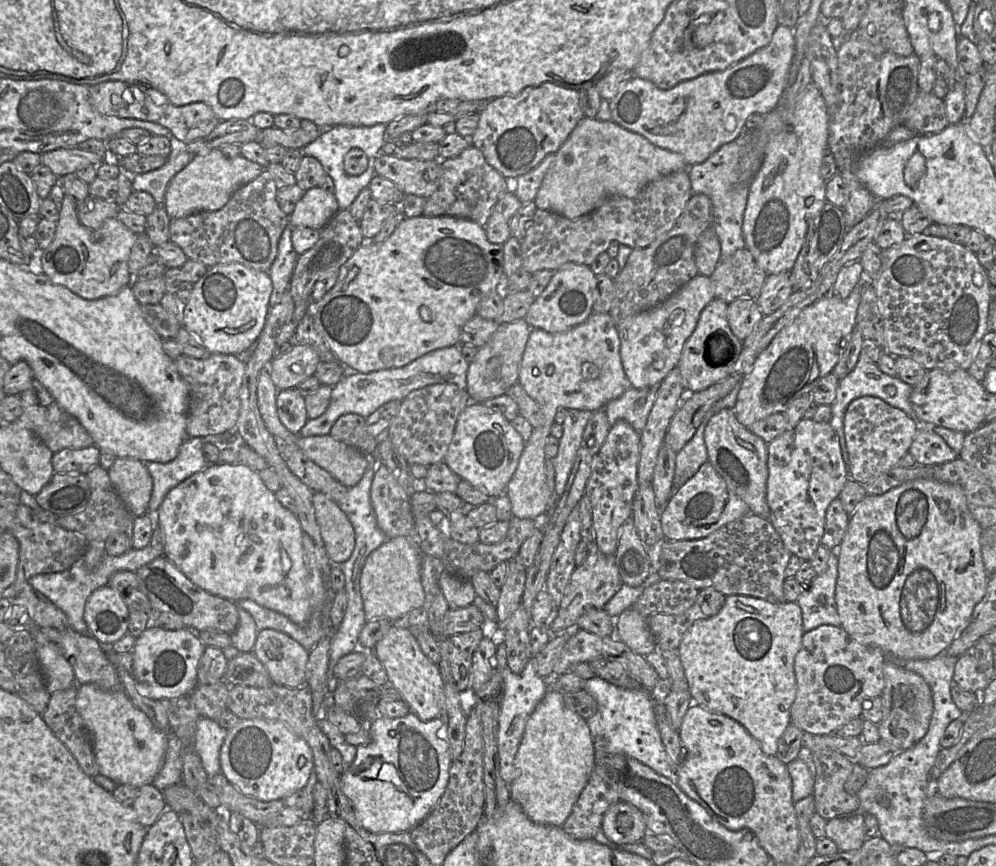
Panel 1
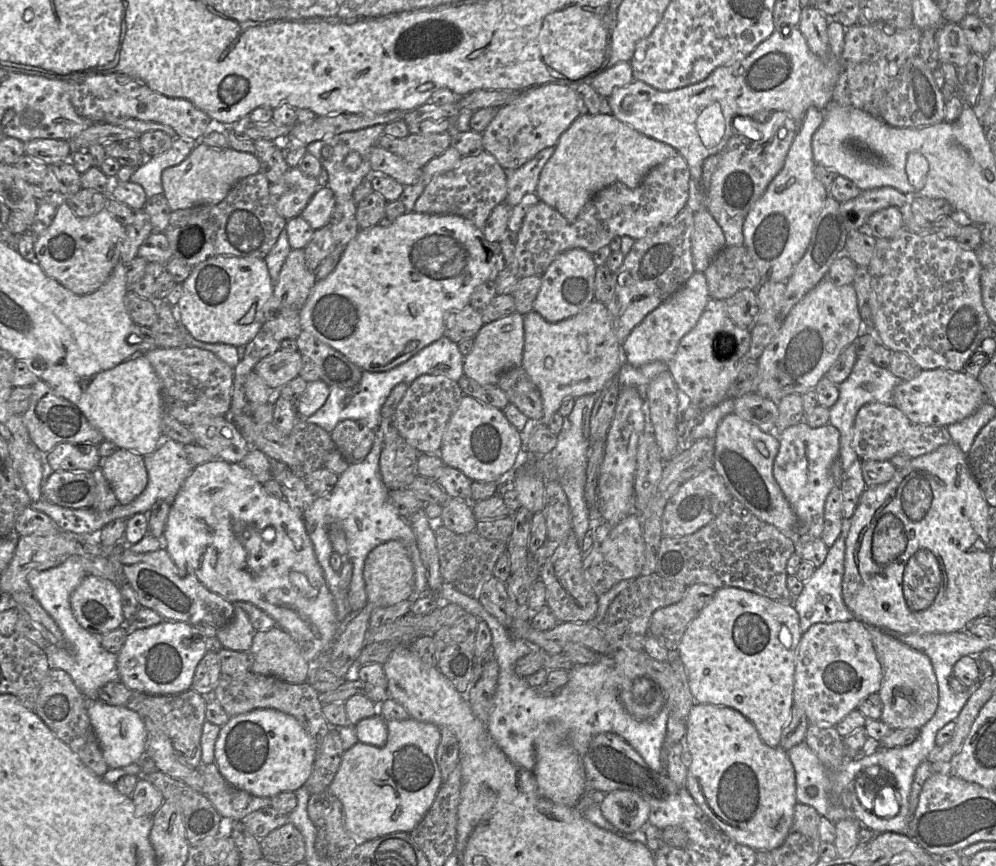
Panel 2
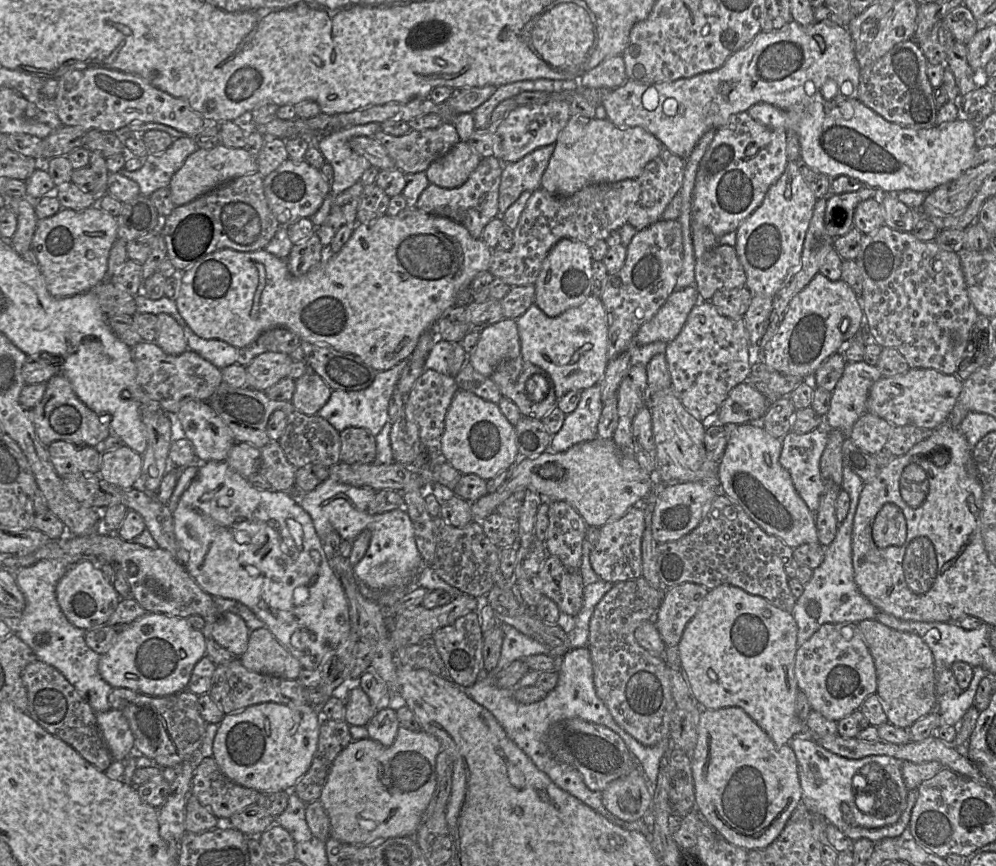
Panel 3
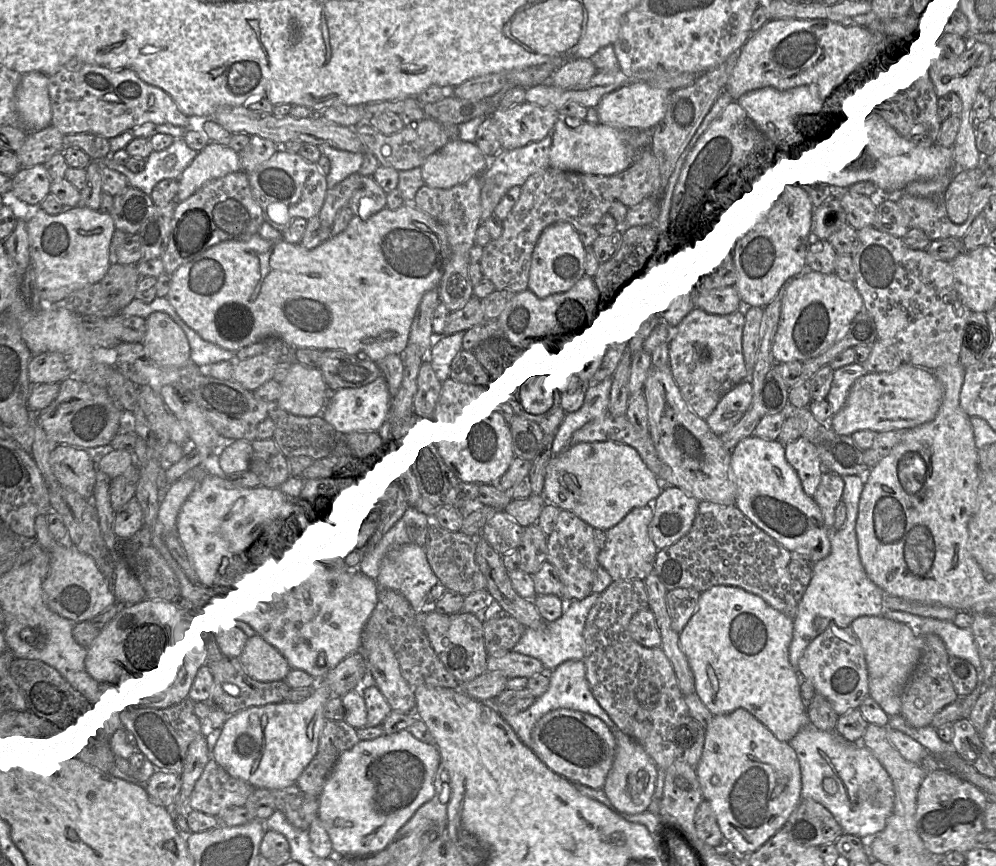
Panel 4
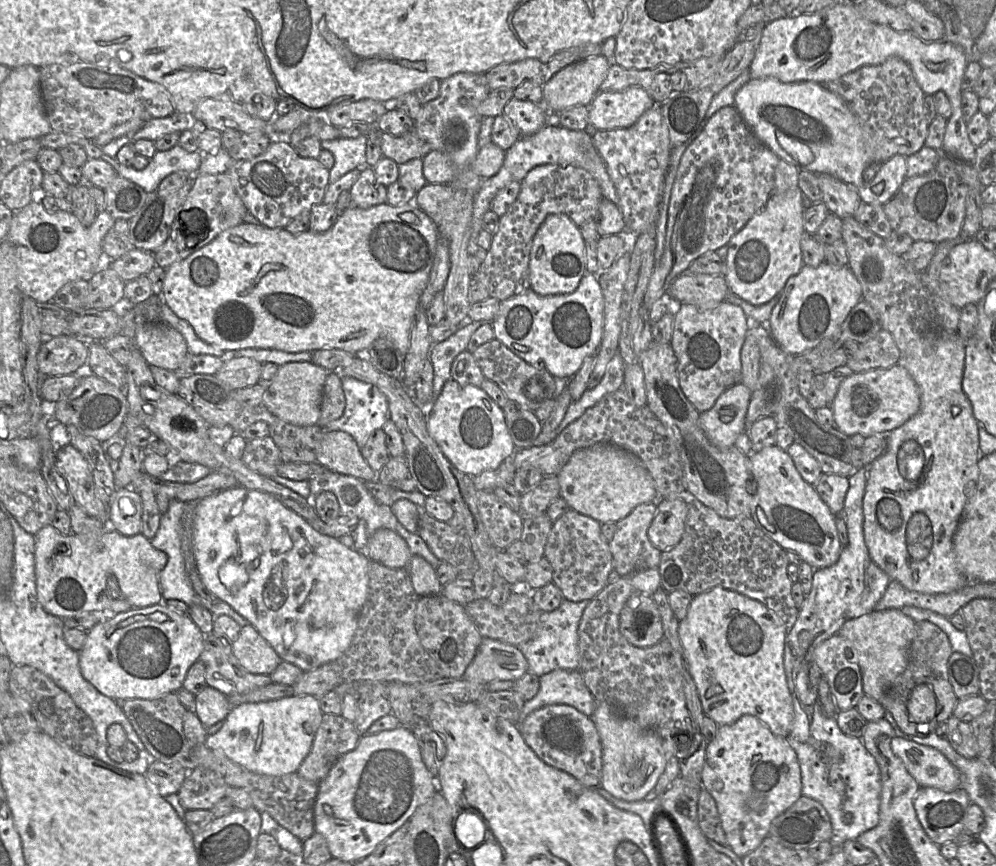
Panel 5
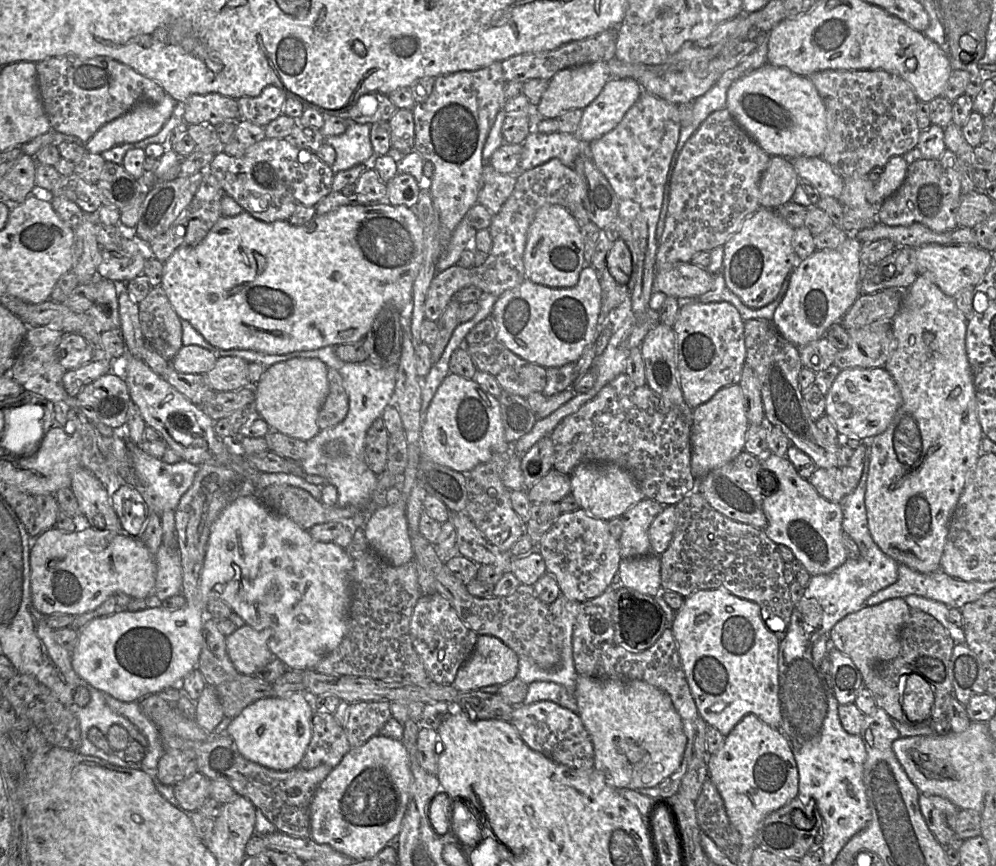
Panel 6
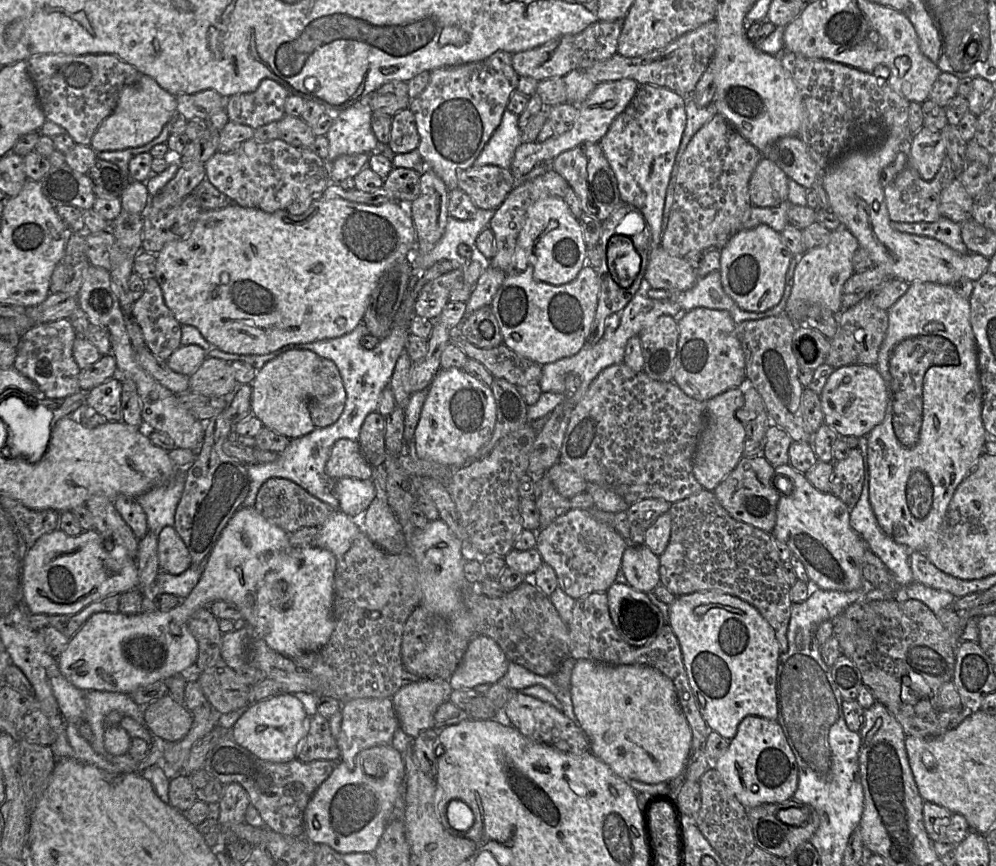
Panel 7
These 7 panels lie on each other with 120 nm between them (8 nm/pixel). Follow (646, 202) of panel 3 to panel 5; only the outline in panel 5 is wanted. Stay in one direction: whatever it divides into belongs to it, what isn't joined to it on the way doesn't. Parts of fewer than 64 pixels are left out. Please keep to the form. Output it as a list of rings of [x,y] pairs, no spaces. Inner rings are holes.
[[[544,164],[531,169],[521,181],[521,188],[517,199],[499,218],[497,232],[493,235],[492,243],[487,251],[485,260],[481,263],[477,274],[472,281],[481,282],[489,292],[490,297],[500,301],[507,300],[521,294],[530,288],[529,259],[533,238],[550,214],[562,213],[567,215],[577,226],[594,219],[603,195],[596,179],[588,171],[572,165]]]

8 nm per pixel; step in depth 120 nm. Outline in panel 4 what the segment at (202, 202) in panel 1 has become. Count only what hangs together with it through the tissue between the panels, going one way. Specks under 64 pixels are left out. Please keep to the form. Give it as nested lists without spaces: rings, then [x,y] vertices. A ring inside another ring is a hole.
[[[209,142],[178,178],[176,201],[182,202],[206,182],[241,171],[238,153],[228,145]]]

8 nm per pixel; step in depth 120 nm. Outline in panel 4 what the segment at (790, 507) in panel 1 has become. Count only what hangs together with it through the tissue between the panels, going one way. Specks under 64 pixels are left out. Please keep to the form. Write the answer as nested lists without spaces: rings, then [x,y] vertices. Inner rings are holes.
[[[801,436],[785,444],[785,457],[796,471],[805,494],[813,497],[825,472],[816,447]]]

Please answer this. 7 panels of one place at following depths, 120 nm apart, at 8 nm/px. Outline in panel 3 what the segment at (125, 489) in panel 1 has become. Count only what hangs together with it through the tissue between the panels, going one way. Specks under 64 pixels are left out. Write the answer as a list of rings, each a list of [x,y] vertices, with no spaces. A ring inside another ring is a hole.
[[[128,446],[103,452],[100,457],[99,475],[119,488],[133,488],[140,482],[142,462],[142,455]]]

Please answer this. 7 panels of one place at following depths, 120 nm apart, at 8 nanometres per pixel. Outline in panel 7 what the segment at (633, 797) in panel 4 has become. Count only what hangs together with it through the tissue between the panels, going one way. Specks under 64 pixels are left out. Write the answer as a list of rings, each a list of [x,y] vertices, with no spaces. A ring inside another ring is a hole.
[[[577,660],[570,684],[573,712],[589,740],[589,751],[624,780],[646,784],[670,781],[684,773],[692,732],[670,678],[647,665],[610,665],[592,660]]]

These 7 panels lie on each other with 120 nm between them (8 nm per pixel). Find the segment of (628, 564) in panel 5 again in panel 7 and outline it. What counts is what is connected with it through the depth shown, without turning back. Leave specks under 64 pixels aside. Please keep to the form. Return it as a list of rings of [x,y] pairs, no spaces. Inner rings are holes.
[[[645,499],[627,510],[632,545],[643,545],[647,529],[663,514],[670,510],[670,504],[663,499]]]

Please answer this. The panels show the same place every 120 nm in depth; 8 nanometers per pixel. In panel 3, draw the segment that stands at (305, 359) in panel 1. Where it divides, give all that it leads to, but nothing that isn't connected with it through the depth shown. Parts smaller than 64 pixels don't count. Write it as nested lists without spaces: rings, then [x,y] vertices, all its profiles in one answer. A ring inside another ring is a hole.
[[[266,352],[256,356],[246,366],[249,388],[265,391],[287,378],[292,362],[284,353]]]

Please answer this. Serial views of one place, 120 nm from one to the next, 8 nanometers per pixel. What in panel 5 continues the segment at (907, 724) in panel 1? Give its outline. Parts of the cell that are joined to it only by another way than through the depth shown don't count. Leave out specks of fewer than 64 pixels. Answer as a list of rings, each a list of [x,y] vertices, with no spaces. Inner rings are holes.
[[[900,609],[873,610],[848,620],[837,634],[853,644],[862,673],[865,695],[881,702],[886,690],[907,667],[909,647],[915,636],[915,621]]]

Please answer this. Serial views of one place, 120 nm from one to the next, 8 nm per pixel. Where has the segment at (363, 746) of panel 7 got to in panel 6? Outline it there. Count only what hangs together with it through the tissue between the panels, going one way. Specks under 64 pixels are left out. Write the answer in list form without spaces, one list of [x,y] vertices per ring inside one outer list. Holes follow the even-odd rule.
[[[364,701],[349,704],[348,719],[344,726],[351,748],[360,747],[371,737],[379,735],[392,717],[387,701]]]

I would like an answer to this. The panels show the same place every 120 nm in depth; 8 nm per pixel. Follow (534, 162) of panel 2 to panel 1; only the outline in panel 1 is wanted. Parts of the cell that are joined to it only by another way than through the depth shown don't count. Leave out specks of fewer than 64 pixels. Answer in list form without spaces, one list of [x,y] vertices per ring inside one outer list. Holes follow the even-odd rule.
[[[548,154],[531,171],[517,178],[506,178],[508,179],[508,190],[514,192],[523,205],[533,202],[554,160],[555,154]]]

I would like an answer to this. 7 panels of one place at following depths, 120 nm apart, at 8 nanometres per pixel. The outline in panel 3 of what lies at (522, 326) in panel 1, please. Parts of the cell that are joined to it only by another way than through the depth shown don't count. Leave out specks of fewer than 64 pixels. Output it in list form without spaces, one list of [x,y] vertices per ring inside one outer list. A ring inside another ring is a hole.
[[[502,319],[479,333],[477,344],[469,353],[467,362],[478,373],[490,377],[502,361],[519,356],[521,347],[516,320]]]

